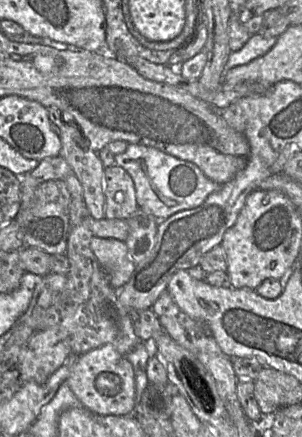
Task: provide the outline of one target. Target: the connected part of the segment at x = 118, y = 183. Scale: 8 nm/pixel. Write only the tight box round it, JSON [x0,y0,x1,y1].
[104,166,139,220]

